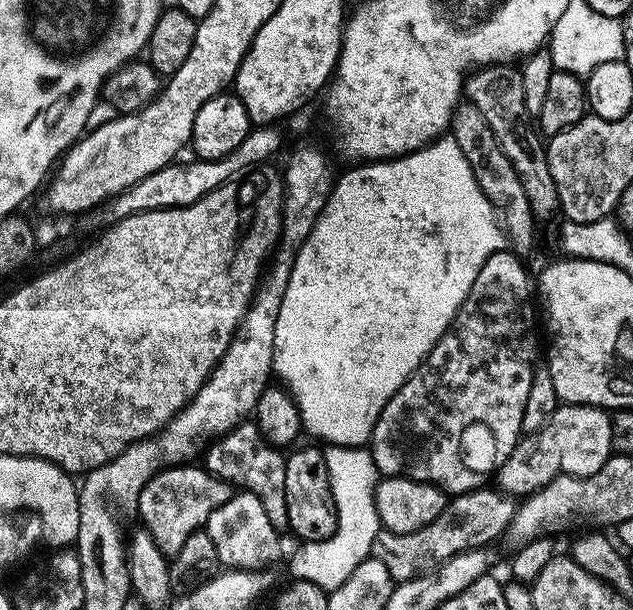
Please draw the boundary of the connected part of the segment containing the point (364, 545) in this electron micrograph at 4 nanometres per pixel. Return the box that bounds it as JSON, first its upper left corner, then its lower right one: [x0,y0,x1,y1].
[289,445,383,592]

